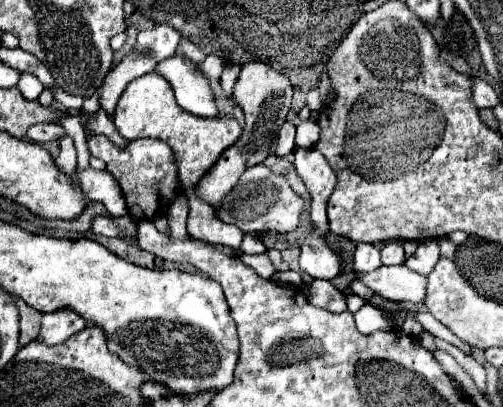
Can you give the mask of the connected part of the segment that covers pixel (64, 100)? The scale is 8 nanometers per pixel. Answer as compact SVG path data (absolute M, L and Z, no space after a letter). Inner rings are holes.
M52 86L50 92L54 94L54 100L58 100L66 110L82 110L82 102L84 102L82 98L70 96L70 94L66 94L62 88L58 88L58 86Z

